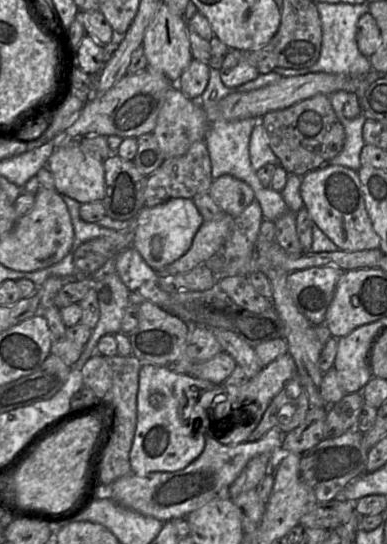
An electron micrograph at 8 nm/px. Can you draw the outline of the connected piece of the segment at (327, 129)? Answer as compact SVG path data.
M319 94L302 100L288 108L271 111L261 118L268 143L288 174L304 176L327 166L337 156L345 143L345 130L330 102L330 95Z

